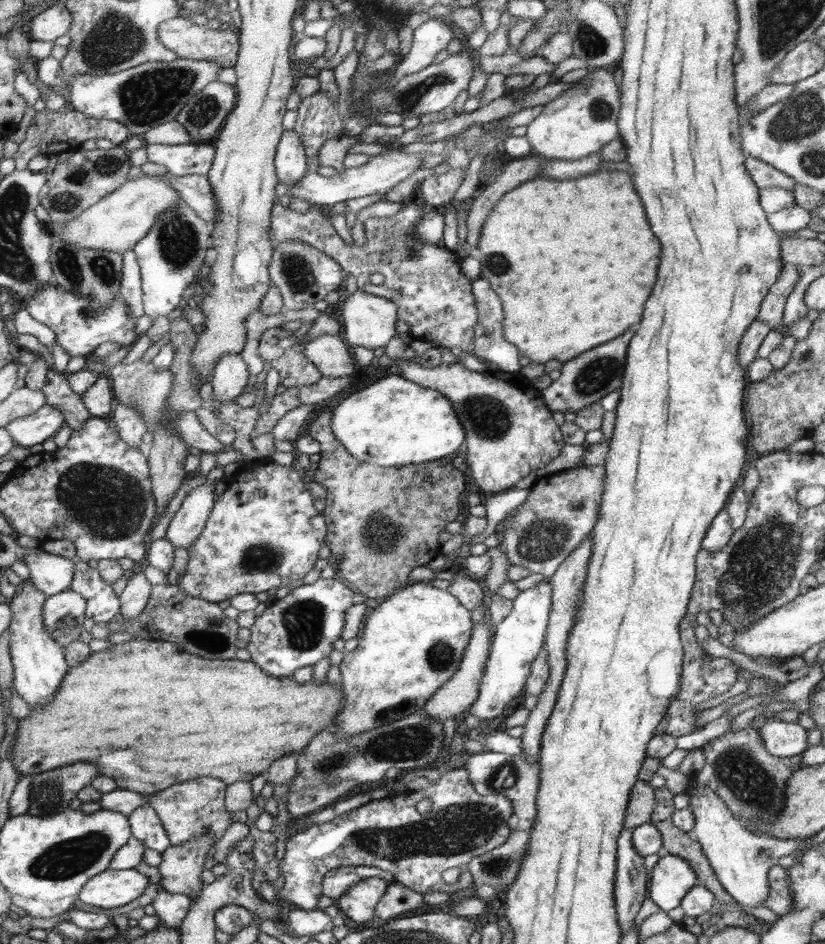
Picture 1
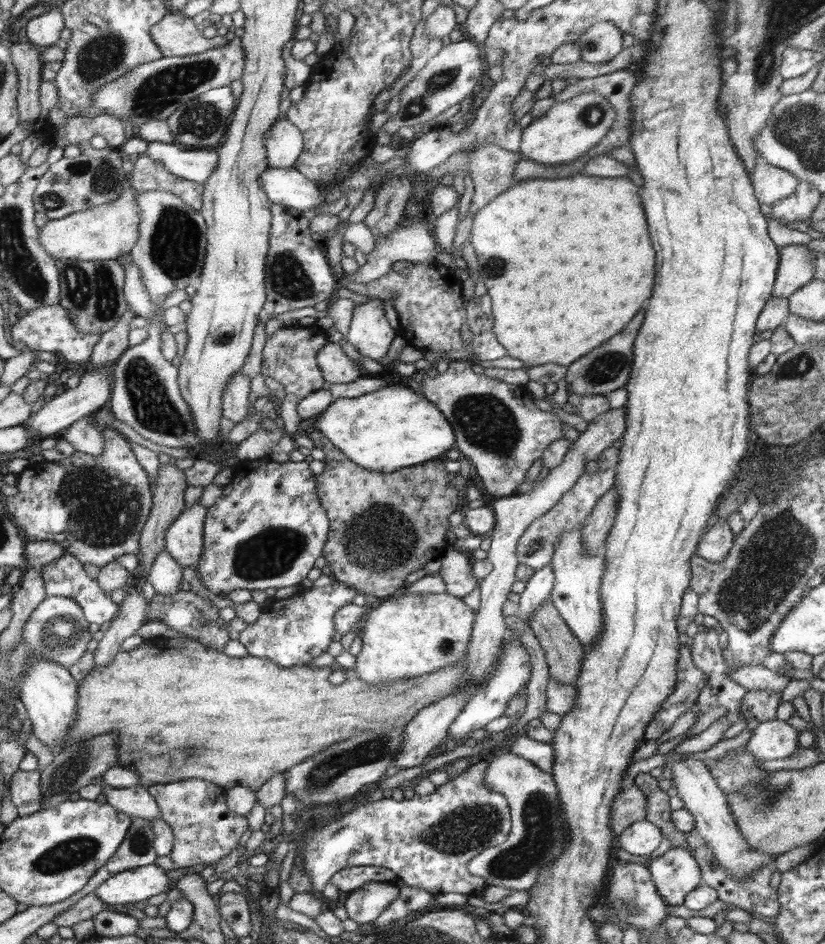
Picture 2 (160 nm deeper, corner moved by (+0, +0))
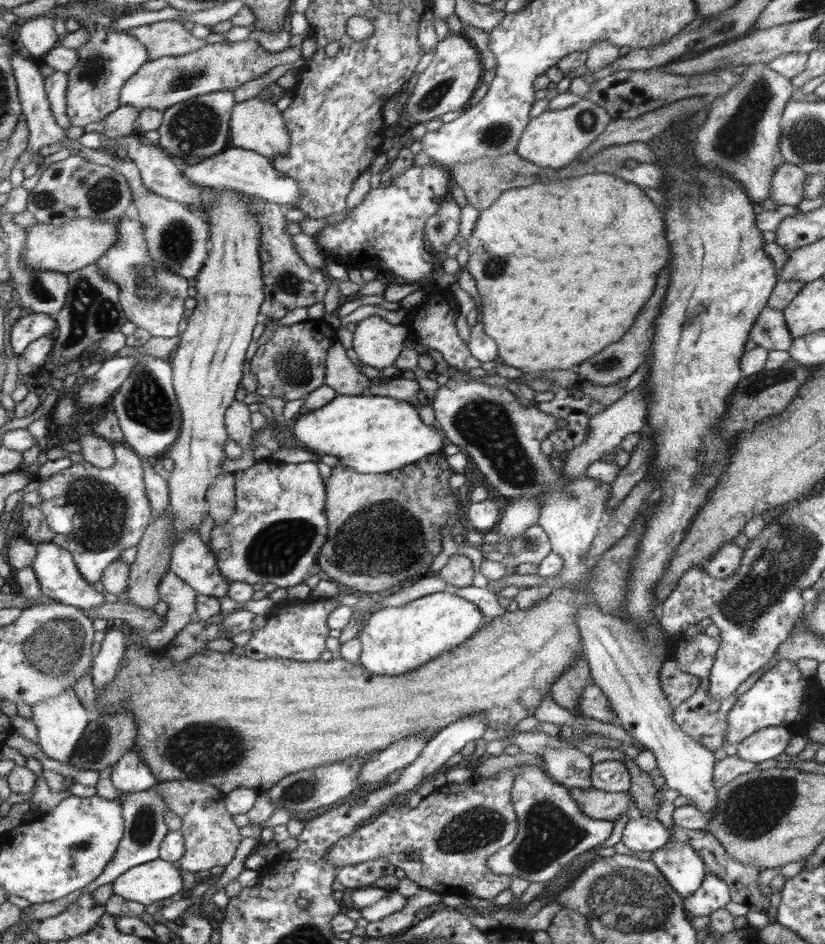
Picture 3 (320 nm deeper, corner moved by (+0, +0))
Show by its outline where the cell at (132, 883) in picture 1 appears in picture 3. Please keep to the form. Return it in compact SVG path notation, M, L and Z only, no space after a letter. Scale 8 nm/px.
M156 860L131 868L113 882L115 894L145 906L182 890L182 876L174 863Z

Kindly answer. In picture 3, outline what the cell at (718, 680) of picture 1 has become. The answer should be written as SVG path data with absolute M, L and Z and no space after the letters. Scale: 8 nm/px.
M674 659L664 661L660 676L664 694L670 701L673 710L688 700L688 697L696 692L700 684L697 676L678 670Z

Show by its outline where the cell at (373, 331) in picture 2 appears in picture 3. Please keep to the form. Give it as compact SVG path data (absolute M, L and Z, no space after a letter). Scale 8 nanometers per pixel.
M370 316L357 322L353 348L360 362L380 371L394 367L409 334L404 324L393 325L380 316Z

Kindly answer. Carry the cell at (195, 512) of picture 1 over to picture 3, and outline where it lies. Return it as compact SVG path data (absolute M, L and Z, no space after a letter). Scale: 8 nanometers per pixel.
M189 528L179 540L176 540L175 546L172 546L170 570L198 594L214 596L217 599L228 594L229 582L222 576L215 554L200 539L198 530L195 528Z

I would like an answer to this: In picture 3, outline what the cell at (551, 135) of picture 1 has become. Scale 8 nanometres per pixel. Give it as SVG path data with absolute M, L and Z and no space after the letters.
M581 98L580 102L564 110L547 111L532 117L522 133L516 152L524 159L541 167L562 168L594 142L594 139L612 120L611 114L591 100Z

